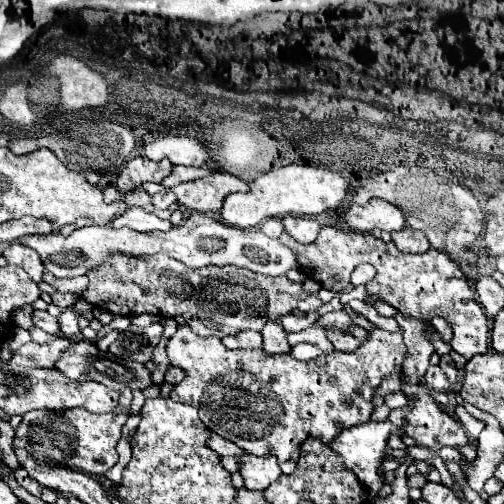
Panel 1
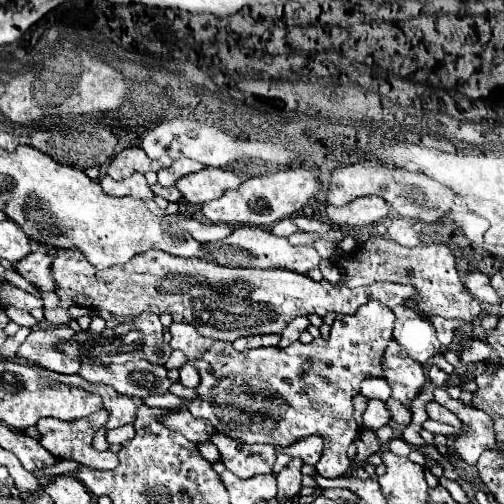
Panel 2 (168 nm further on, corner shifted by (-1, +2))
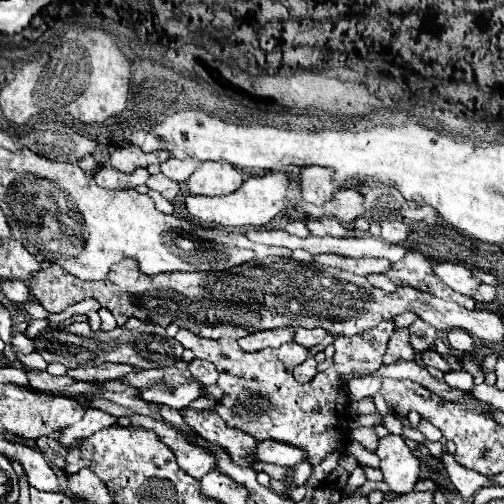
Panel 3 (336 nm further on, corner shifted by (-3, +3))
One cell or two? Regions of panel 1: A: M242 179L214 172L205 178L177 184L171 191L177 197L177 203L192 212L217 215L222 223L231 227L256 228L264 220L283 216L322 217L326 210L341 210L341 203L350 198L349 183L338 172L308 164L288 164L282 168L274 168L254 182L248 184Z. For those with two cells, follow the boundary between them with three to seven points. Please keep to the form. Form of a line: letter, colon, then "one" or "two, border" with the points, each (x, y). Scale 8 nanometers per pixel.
A: two, border (247, 191), (230, 193), (221, 203), (221, 208), (217, 214)

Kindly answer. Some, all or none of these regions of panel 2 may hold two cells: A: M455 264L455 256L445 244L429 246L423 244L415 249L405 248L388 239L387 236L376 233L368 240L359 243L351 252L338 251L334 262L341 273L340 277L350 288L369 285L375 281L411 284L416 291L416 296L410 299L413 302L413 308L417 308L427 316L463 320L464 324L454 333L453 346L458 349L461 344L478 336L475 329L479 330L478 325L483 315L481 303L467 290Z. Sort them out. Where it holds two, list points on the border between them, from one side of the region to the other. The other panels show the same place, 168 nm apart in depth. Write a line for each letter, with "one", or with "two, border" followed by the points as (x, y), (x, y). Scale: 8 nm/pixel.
A: one

